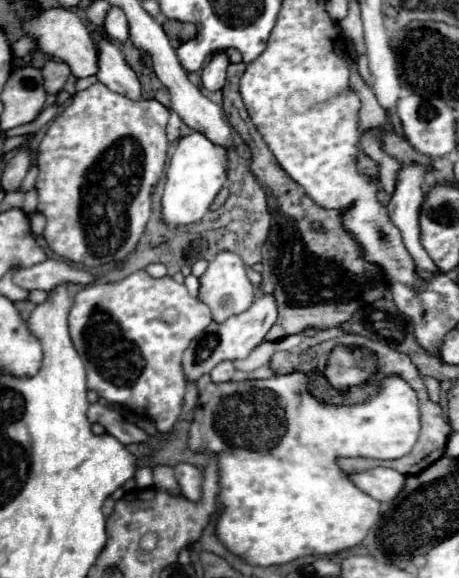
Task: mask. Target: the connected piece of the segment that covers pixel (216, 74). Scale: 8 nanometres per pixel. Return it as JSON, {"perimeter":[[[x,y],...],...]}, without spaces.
{"perimeter":[[[216,50],[202,70],[202,86],[206,90],[220,90],[226,82],[226,68],[230,64],[230,58],[226,50]]]}

